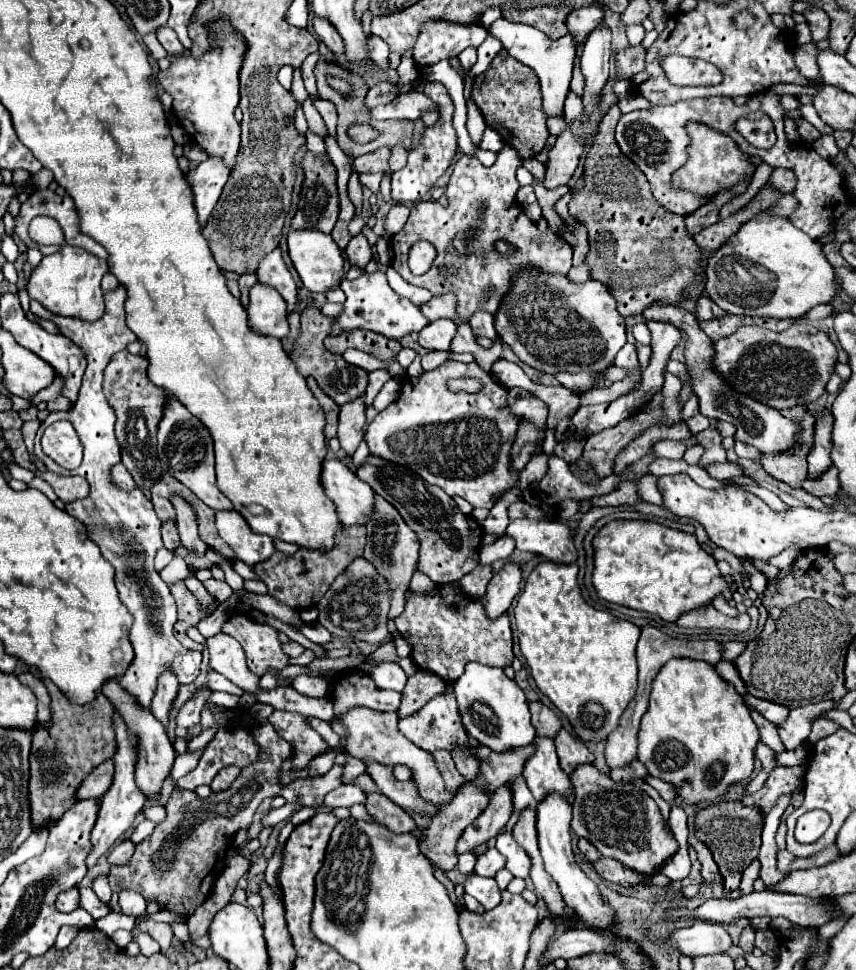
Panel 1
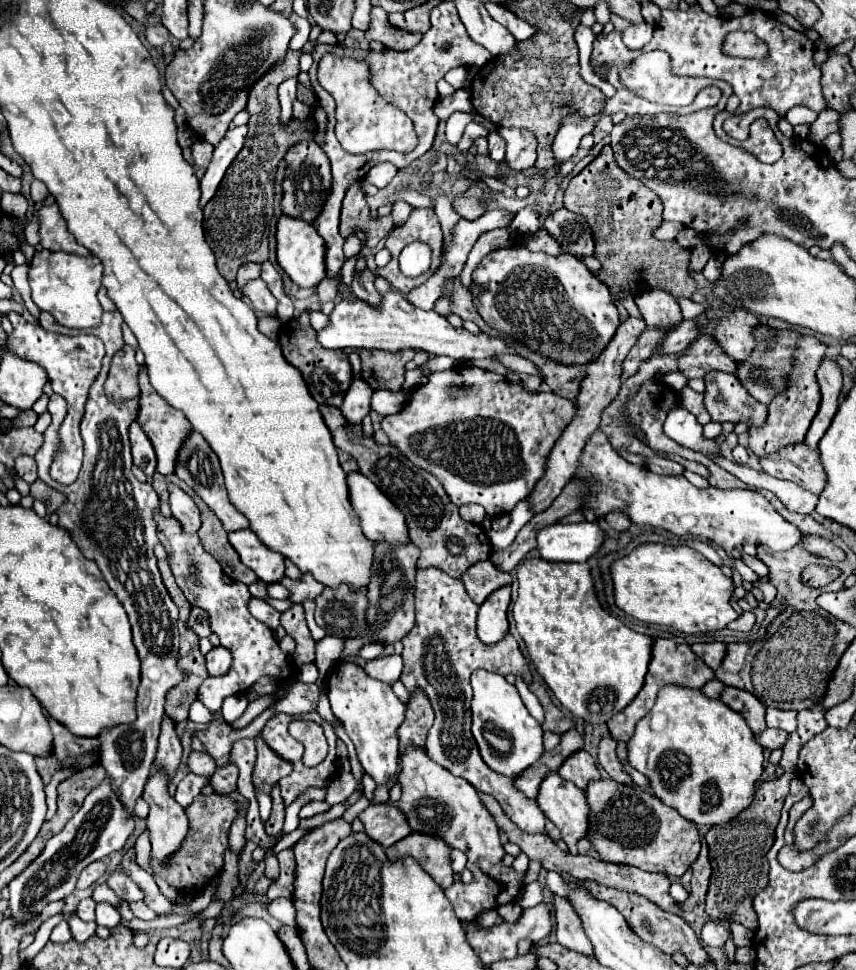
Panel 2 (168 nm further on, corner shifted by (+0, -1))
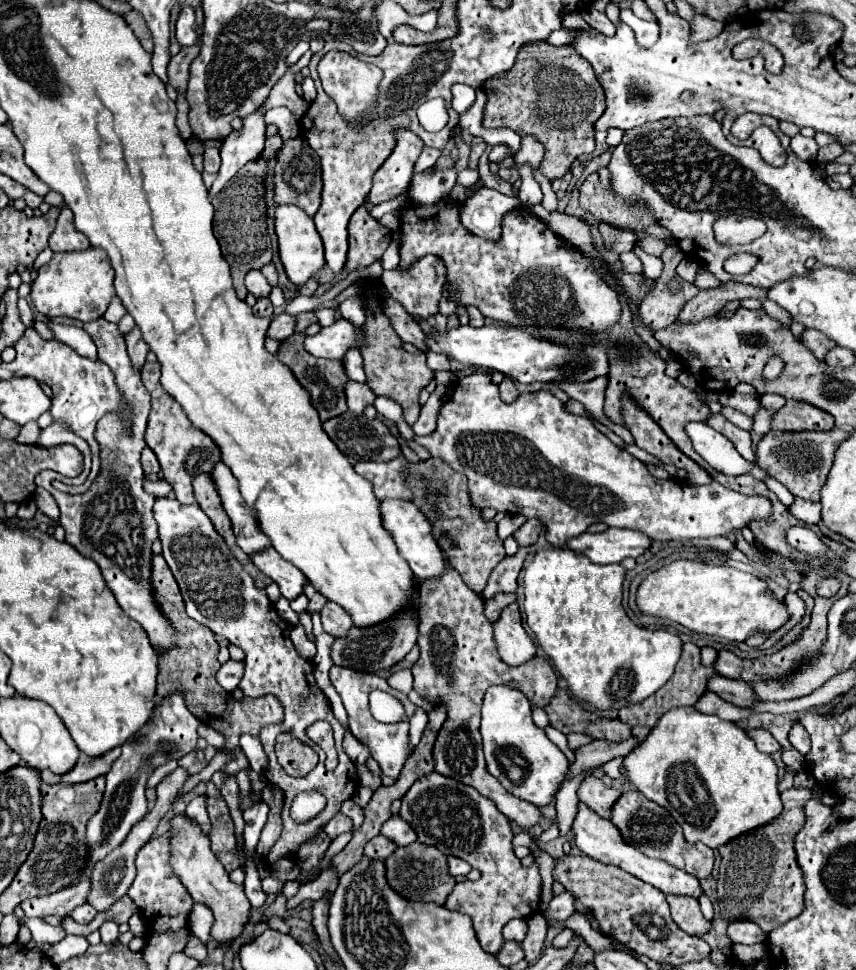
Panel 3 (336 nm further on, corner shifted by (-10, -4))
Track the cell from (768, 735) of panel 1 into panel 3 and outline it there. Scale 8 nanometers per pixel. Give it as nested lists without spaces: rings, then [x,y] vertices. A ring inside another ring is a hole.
[[[716,674],[712,680],[708,680],[708,690],[716,692],[720,698],[724,698],[726,702],[740,706],[740,708],[750,708],[750,706],[758,704],[756,694],[748,682],[728,680],[720,674]]]

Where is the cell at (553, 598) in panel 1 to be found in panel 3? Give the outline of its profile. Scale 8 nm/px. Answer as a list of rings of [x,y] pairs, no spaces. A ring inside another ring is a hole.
[[[562,546],[538,550],[524,574],[524,608],[528,616],[526,624],[534,632],[540,648],[554,662],[560,676],[568,682],[568,690],[578,700],[584,700],[598,710],[620,710],[628,704],[646,700],[672,676],[674,666],[682,654],[680,636],[668,630],[640,628],[630,622],[622,608],[624,572],[626,570],[620,564],[592,564],[586,556],[580,556]]]

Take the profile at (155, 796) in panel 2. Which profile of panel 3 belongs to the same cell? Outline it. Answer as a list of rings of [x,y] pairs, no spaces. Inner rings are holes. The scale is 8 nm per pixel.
[[[176,814],[170,820],[170,834],[172,834],[170,866],[192,898],[198,902],[204,902],[212,908],[216,922],[214,922],[210,934],[218,942],[236,938],[242,932],[242,926],[248,920],[248,912],[250,912],[250,902],[244,894],[244,888],[230,882],[224,866],[216,860],[216,856],[210,850],[208,836],[202,832],[202,828],[196,824],[196,820],[190,820],[186,814]]]

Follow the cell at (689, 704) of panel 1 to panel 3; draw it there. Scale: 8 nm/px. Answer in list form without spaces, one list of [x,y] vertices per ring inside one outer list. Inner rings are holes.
[[[694,706],[672,708],[670,712],[660,716],[648,738],[624,758],[624,766],[628,780],[646,798],[668,808],[672,818],[682,826],[684,838],[688,842],[704,842],[710,848],[718,848],[738,834],[768,824],[774,816],[782,812],[776,778],[778,768],[772,756],[760,752],[750,734],[738,728],[734,722],[698,712]]]

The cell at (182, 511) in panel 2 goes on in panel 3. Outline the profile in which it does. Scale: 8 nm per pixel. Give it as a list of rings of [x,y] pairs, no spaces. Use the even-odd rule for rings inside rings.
[[[146,362],[140,374],[142,374],[142,382],[146,390],[152,396],[152,412],[150,412],[148,428],[146,428],[146,444],[154,450],[160,462],[164,480],[168,480],[176,492],[176,500],[180,504],[196,504],[190,482],[196,474],[212,468],[212,464],[220,460],[220,450],[216,448],[216,444],[212,444],[212,440],[208,440],[208,436],[204,436],[204,432],[192,426],[188,416],[184,416],[184,410],[180,408],[180,404],[176,404],[176,400],[172,400],[172,396],[164,392],[160,384],[160,364],[158,362],[154,364]]]

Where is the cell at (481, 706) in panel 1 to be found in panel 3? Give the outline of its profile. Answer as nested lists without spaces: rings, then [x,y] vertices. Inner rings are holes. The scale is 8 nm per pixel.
[[[490,686],[482,704],[480,732],[488,772],[496,776],[510,794],[536,806],[546,806],[560,788],[564,768],[568,768],[568,758],[546,736],[546,732],[534,724],[528,698],[514,688]]]

